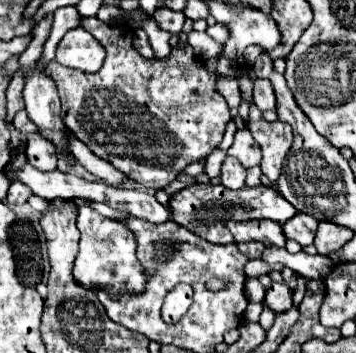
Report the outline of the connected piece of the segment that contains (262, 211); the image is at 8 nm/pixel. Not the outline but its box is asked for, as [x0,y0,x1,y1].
[252,185,298,223]

